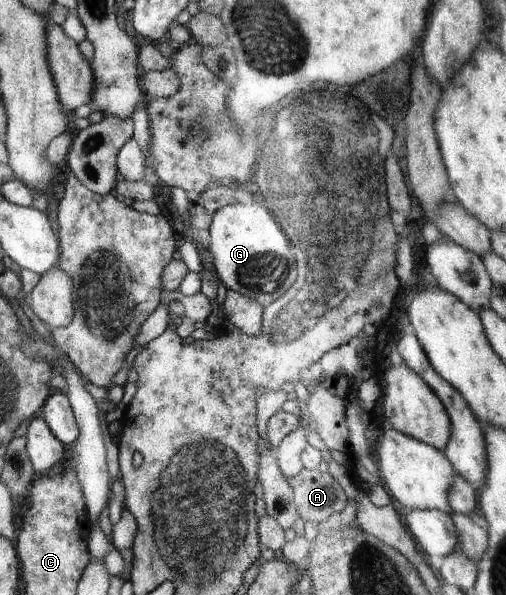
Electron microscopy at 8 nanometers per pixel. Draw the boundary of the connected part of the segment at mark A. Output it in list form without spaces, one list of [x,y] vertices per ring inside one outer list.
[[[303,468],[288,483],[293,489],[296,511],[304,522],[319,524],[333,513],[341,512],[348,501],[343,489],[329,472]]]

